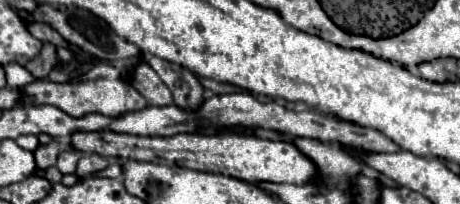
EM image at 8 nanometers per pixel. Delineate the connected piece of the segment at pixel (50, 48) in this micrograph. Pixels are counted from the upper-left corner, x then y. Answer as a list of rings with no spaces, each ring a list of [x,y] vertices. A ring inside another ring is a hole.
[[[45,43],[43,49],[41,49],[41,53],[39,53],[35,59],[31,59],[31,61],[25,65],[25,69],[27,69],[35,79],[45,79],[55,65],[57,65],[55,45]]]

